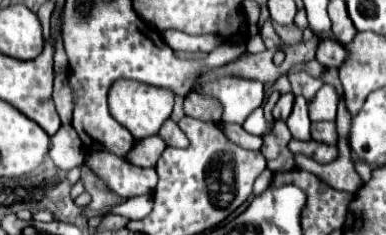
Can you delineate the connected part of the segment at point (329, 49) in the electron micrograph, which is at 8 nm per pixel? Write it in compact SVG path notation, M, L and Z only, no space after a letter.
M327 39L323 41L319 47L317 47L317 57L315 57L321 65L329 67L329 69L339 69L347 59L349 59L349 53L343 45L339 45L337 41L333 39Z

